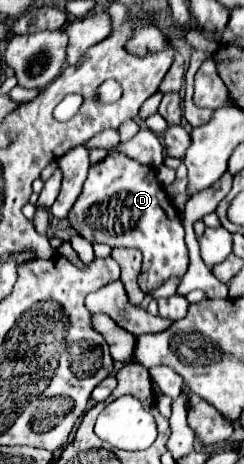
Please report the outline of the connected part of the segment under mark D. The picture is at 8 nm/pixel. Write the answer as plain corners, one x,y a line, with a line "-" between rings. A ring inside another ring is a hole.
125,155
105,157
101,163
89,169
89,177
85,181
83,193
73,205
69,213
71,225
77,229
81,237
91,243
105,243
109,247
135,247
143,253
143,271
139,275
139,287
147,293
151,289
161,287
171,277
183,277
189,269
189,251
185,245
185,229
181,225
181,213
175,209
163,187
155,179
155,169
141,165

